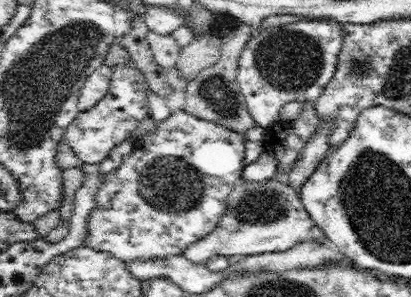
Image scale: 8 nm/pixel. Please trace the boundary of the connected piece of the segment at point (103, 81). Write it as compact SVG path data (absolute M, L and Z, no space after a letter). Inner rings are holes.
M99 64L92 72L83 79L83 87L78 99L80 113L96 106L107 94L111 87L111 74L113 69L110 66Z

